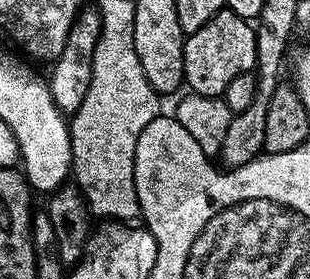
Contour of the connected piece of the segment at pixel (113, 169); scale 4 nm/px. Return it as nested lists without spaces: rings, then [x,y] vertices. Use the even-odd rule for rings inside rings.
[[[92,66],[92,84],[88,84],[88,96],[84,96],[84,104],[80,104],[80,108],[69,119],[70,128],[70,147],[74,153],[72,163],[72,178],[76,183],[82,195],[86,197],[86,204],[90,208],[91,215],[102,217],[102,220],[134,220],[139,217],[138,197],[136,196],[136,180],[134,179],[134,161],[136,160],[136,140],[140,140],[140,132],[144,132],[144,128],[148,128],[148,124],[152,124],[152,120],[159,117],[158,95],[152,88],[152,84],[148,84],[148,76],[144,76],[144,68],[138,70],[138,78],[134,78],[134,74],[114,74],[114,78],[106,78],[106,74],[98,74],[98,66]]]

